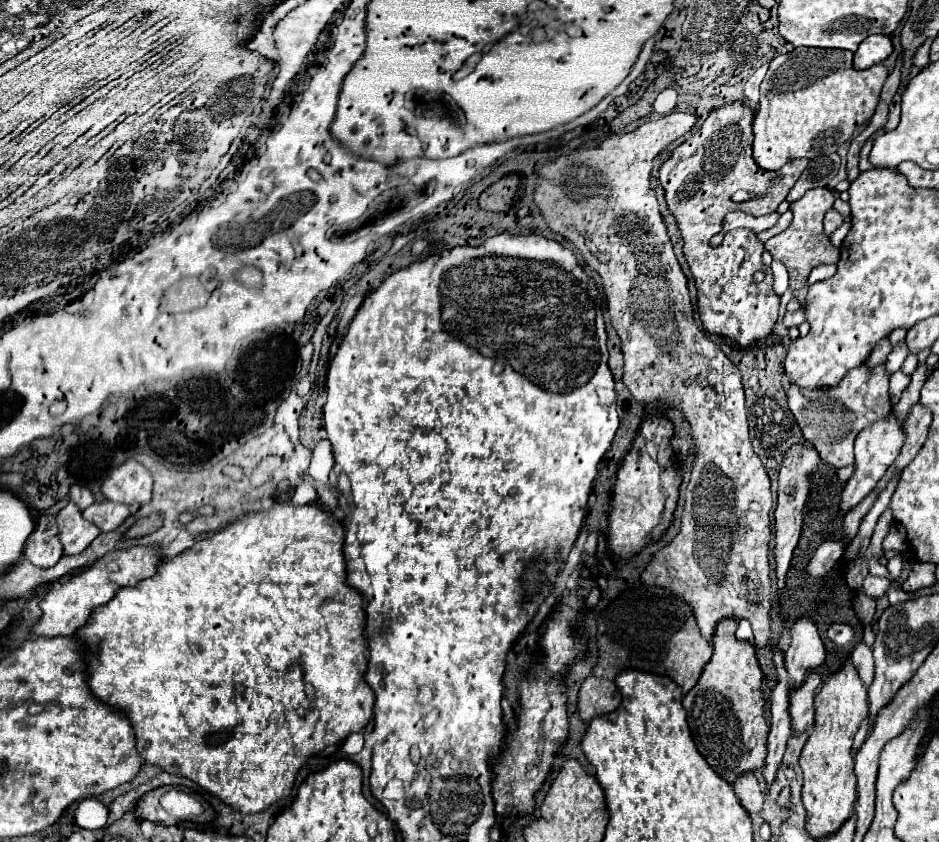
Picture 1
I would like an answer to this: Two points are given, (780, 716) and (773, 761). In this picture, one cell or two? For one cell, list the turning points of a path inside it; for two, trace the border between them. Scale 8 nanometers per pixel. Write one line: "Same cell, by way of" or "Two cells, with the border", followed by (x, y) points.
Same cell, by way of (786, 720), (777, 757)

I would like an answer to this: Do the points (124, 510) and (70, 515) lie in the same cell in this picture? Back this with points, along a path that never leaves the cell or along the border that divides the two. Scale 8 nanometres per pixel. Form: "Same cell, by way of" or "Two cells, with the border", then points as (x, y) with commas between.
Two cells, with the border (83, 510), (84, 519), (87, 519), (90, 523), (94, 523), (94, 525), (101, 532)

